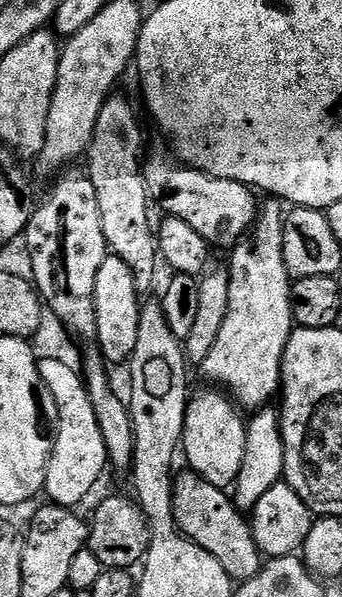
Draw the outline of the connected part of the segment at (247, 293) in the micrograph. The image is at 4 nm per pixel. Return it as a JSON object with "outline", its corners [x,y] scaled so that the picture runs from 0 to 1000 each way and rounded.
{"outline":[[[775,338],[760,342],[751,372],[731,380],[728,392],[678,415],[673,427],[681,429],[664,439],[664,531],[617,591],[582,610],[582,621],[623,640],[614,643],[655,652],[696,683],[728,692],[778,683],[792,668],[813,667],[827,591],[863,551],[851,524],[851,462],[827,437],[825,342]]]}

